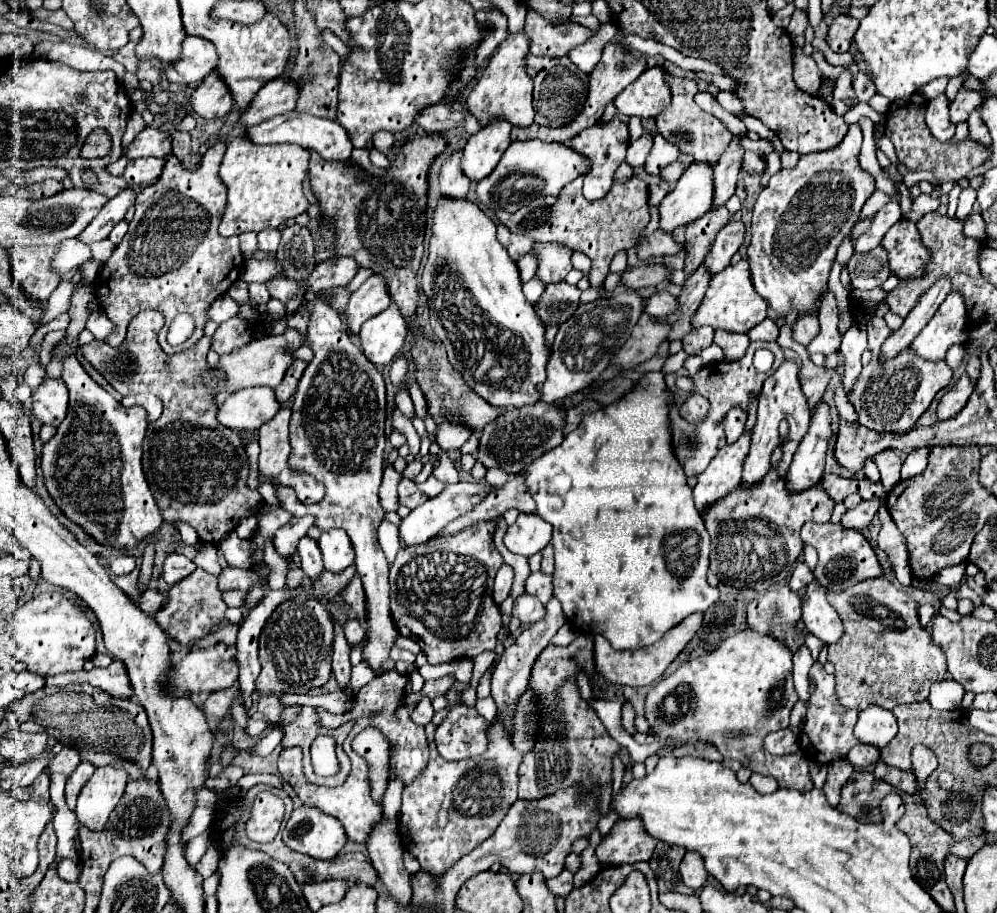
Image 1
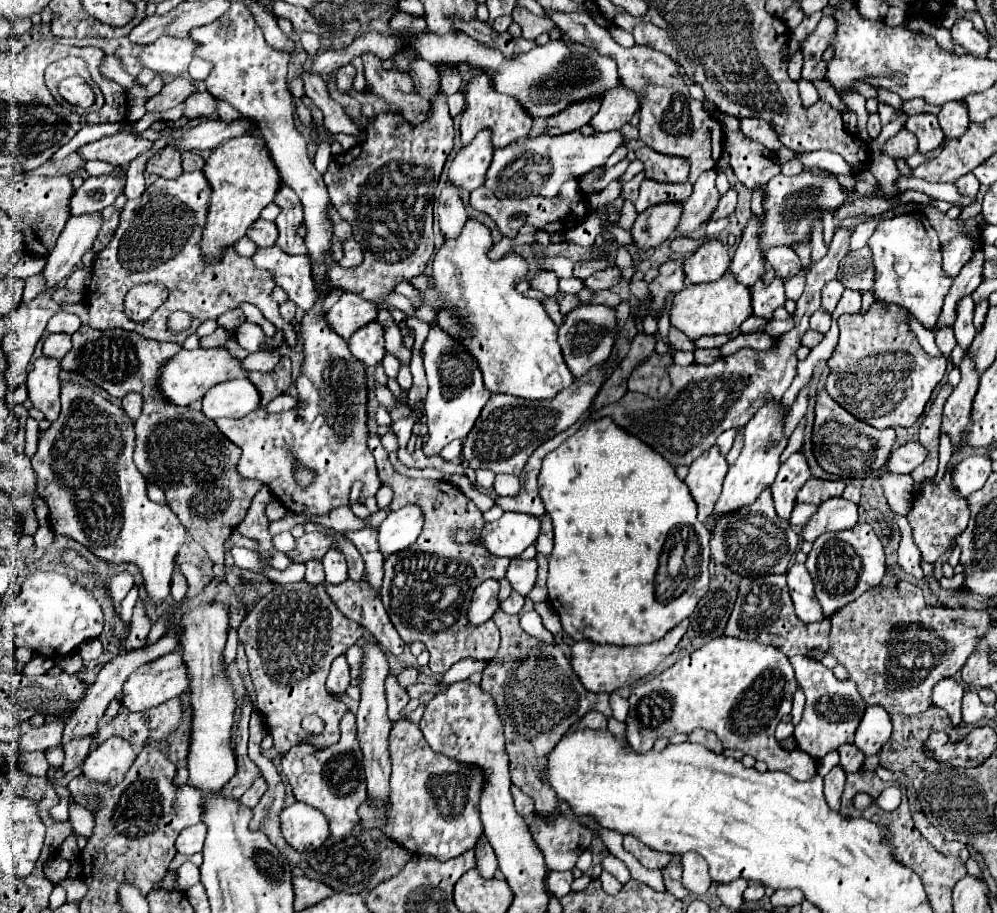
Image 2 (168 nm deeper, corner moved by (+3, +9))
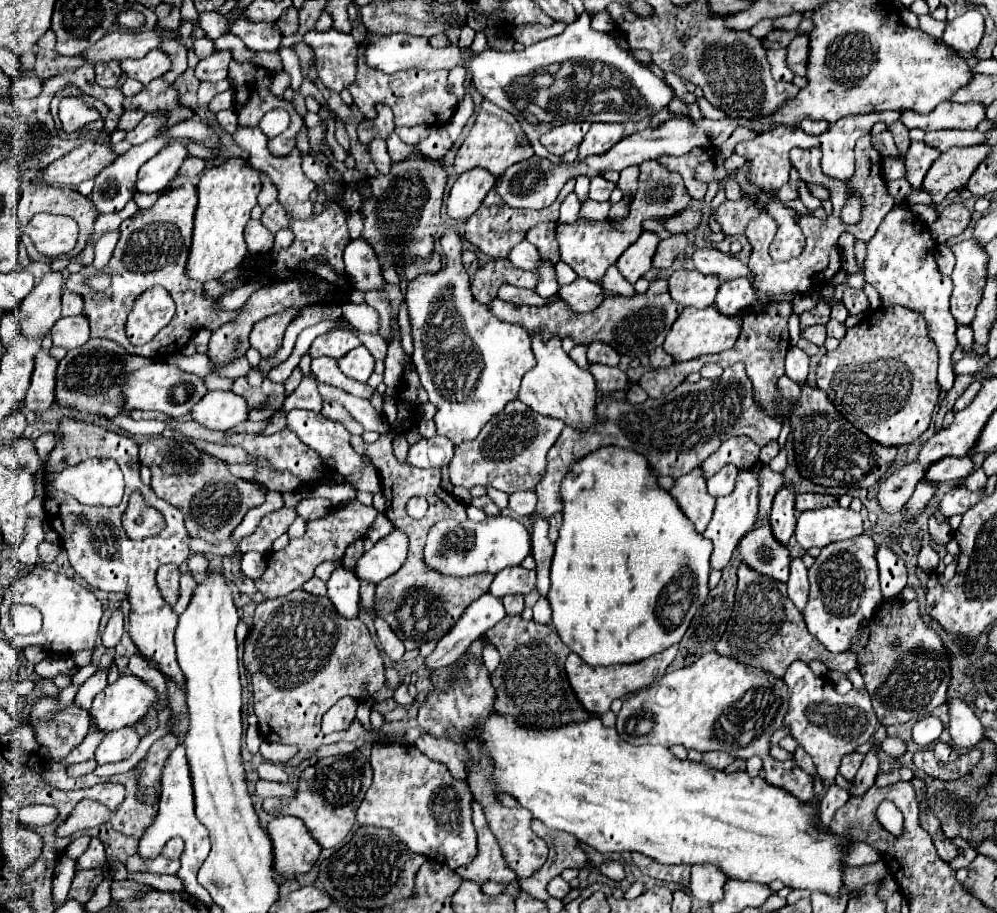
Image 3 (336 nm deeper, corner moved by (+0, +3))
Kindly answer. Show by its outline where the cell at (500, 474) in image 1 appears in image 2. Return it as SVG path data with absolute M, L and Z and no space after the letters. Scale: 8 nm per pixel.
M498 474L496 482L494 482L494 492L498 496L516 496L520 492L520 480L518 480L518 476Z

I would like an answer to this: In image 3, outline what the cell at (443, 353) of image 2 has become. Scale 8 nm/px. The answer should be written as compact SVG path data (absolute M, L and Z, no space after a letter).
M445 230L439 244L447 258L445 268L437 274L417 276L409 282L405 298L413 326L413 366L429 394L429 402L437 408L433 418L437 434L447 436L457 446L477 438L489 418L517 398L521 378L533 368L535 356L527 330L519 324L499 322L485 304L473 298L469 276L461 262L459 232Z

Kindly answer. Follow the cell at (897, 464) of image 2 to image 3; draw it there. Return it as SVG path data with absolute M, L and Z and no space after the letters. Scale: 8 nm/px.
M967 456L965 458L941 458L927 468L925 478L931 482L959 480L959 478L965 478L971 470L973 470L973 462Z

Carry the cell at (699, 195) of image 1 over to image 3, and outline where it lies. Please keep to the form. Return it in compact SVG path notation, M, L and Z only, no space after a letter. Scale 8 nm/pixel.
M645 230L637 242L633 242L623 254L621 258L617 260L617 268L621 270L621 274L631 282L635 284L647 270L651 270L651 264L653 264L653 256L657 252L657 246L659 246L661 238L651 232L651 230Z

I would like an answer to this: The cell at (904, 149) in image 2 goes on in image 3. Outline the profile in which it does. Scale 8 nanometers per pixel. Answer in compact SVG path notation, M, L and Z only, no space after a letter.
M901 121L891 124L888 129L899 149L899 158L903 158L903 154L907 152L910 146L909 129Z

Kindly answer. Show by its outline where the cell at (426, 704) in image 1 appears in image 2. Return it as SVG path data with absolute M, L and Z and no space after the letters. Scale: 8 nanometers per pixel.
M414 667L404 669L397 675L397 681L400 685L412 685L417 683L418 670Z

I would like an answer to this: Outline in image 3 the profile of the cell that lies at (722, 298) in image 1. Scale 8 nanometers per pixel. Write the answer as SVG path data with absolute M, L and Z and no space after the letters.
M709 306L709 308L685 308L679 318L675 320L675 324L671 326L663 348L669 350L669 354L677 356L677 362L685 362L691 358L697 358L701 354L713 354L713 352L721 352L731 348L739 334L741 334L741 326L743 326L743 314L737 312L733 316L725 316L717 310L717 306Z

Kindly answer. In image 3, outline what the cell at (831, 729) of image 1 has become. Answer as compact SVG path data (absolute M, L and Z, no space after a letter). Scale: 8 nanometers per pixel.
M793 662L785 672L785 682L789 686L789 714L785 724L791 728L791 736L807 750L817 766L817 774L823 780L825 790L835 782L839 762L845 754L853 752L859 744L869 742L879 726L873 712L871 698L865 688L853 688L849 694L841 696L835 692L829 678L815 676L805 662Z

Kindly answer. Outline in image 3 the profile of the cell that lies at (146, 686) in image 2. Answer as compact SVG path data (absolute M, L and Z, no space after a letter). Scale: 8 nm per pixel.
M127 674L119 676L113 686L99 692L91 706L95 726L103 732L135 726L159 702L159 692L141 678Z

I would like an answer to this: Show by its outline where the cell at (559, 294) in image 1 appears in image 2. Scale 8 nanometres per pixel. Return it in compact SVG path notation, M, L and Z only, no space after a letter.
M538 272L530 278L530 288L536 288L544 294L556 294L558 292L558 278L554 272Z

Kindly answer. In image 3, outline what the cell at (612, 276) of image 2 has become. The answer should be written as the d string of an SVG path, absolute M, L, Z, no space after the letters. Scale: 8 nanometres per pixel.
M577 278L577 282L563 286L559 290L559 296L575 312L589 312L603 302L603 288L597 282L589 282L587 278Z

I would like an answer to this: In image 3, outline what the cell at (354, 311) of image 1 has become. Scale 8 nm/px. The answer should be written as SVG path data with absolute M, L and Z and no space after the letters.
M339 326L317 336L309 348L309 356L311 358L315 356L341 358L357 346L361 346L361 340L357 338L357 330L353 326Z

